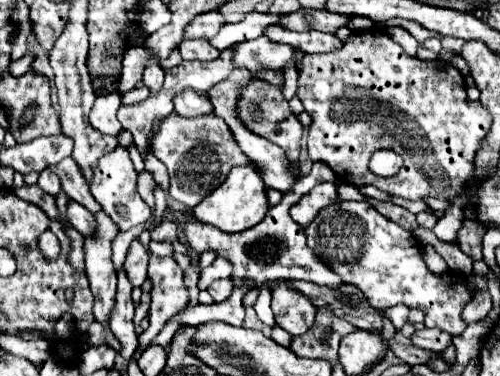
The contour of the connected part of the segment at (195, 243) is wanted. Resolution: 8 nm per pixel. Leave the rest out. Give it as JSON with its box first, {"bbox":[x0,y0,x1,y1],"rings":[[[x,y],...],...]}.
{"bbox":[163,163,343,287],"rings":[[[313,163],[311,173],[299,177],[299,181],[291,189],[291,193],[285,193],[283,201],[279,205],[271,207],[267,217],[259,225],[255,225],[243,233],[223,233],[221,229],[215,229],[213,225],[207,225],[203,221],[195,219],[191,215],[191,211],[173,211],[173,209],[165,207],[163,217],[181,227],[181,231],[187,239],[187,245],[193,253],[201,255],[205,251],[215,251],[217,257],[225,257],[233,267],[233,273],[231,273],[233,285],[253,283],[255,287],[261,287],[265,281],[271,281],[271,279],[305,279],[305,281],[313,281],[313,283],[325,285],[325,287],[339,287],[343,283],[341,277],[337,277],[311,251],[311,247],[307,247],[303,229],[289,217],[289,207],[295,205],[315,185],[325,183],[325,181],[335,181],[335,173],[325,163]]]}

